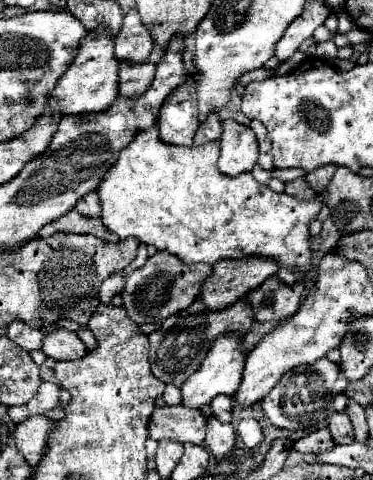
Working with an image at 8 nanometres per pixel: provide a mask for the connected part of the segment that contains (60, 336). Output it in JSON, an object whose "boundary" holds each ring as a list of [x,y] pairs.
{"boundary":[[[64,328],[46,336],[42,350],[46,356],[50,356],[54,360],[78,360],[86,354],[86,346],[78,338],[78,334],[68,332]]]}

